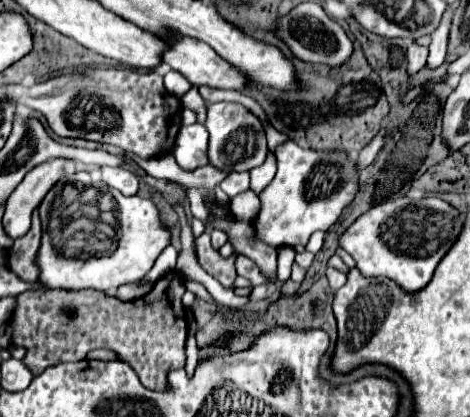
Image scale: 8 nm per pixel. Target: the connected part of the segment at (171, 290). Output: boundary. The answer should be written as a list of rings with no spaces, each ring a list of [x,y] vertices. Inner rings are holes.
[[[174,273],[162,277],[156,281],[150,293],[146,293],[140,299],[134,301],[120,301],[114,297],[106,297],[104,293],[98,291],[64,291],[64,289],[38,289],[38,291],[24,291],[18,295],[18,307],[12,315],[12,343],[26,347],[26,357],[24,363],[32,369],[34,375],[40,375],[44,369],[54,367],[58,363],[68,363],[68,361],[82,361],[86,359],[86,353],[92,349],[110,349],[116,355],[120,355],[120,361],[128,363],[140,377],[144,387],[150,389],[166,389],[166,371],[170,369],[180,369],[186,363],[186,337],[188,337],[188,323],[186,323],[186,313],[182,305],[184,295],[184,285],[182,279]],[[66,307],[74,307],[74,315],[68,317],[64,315]]]

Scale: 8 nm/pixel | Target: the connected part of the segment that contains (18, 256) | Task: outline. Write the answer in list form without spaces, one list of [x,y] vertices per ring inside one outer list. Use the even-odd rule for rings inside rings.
[[[34,211],[32,215],[32,227],[30,231],[22,237],[14,241],[14,247],[8,251],[8,267],[22,279],[28,283],[38,281],[40,269],[36,265],[36,255],[38,255],[38,247],[40,247],[40,217],[38,211]]]

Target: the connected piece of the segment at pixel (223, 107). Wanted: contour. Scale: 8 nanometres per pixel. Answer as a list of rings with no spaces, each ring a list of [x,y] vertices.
[[[212,103],[208,105],[206,113],[206,123],[204,127],[208,129],[208,163],[214,165],[220,171],[228,173],[240,173],[240,171],[250,171],[266,161],[266,135],[260,119],[250,113],[244,105],[240,103]]]

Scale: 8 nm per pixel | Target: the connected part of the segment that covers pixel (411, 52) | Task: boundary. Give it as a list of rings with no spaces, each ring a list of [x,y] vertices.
[[[416,43],[412,47],[408,47],[408,53],[406,53],[406,61],[408,61],[406,73],[408,75],[418,73],[426,65],[426,57],[428,57],[428,49],[426,47],[420,47]]]

